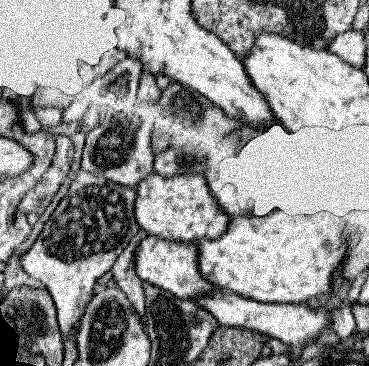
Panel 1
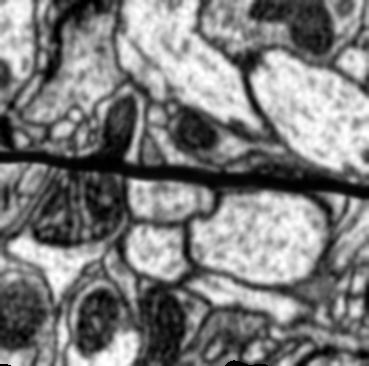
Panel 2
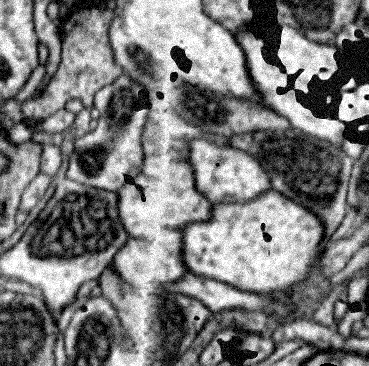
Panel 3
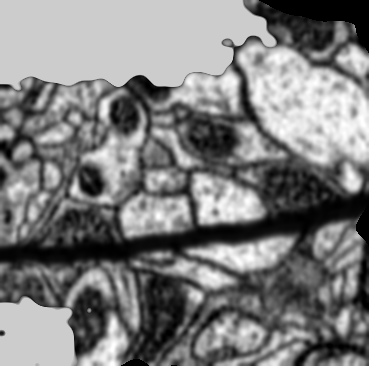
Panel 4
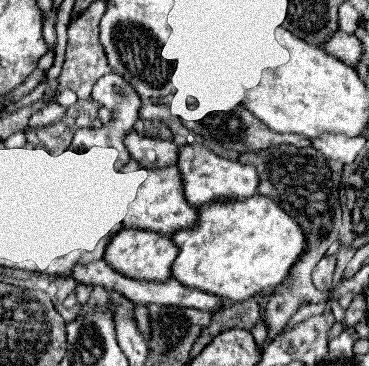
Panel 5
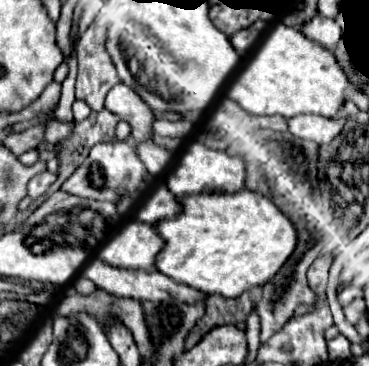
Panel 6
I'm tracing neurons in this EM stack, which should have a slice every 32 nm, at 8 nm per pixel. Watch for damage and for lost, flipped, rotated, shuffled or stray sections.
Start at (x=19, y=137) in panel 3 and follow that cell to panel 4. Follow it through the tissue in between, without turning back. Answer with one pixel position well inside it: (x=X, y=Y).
(x=23, y=149)

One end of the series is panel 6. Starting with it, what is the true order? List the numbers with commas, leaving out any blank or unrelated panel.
6, 5, 4, 3, 2, 1

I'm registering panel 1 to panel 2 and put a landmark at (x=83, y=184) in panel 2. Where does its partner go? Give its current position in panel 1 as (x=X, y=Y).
(x=90, y=203)

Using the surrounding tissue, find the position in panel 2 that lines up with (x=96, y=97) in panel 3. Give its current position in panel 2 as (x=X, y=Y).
(x=95, y=109)

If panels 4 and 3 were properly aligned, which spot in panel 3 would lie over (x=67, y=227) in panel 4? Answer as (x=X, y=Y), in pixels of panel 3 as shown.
(x=63, y=209)

